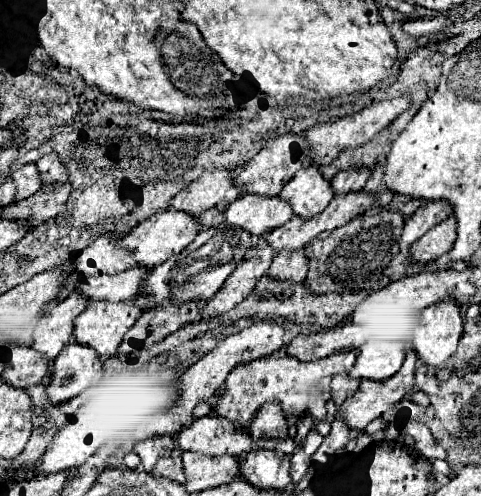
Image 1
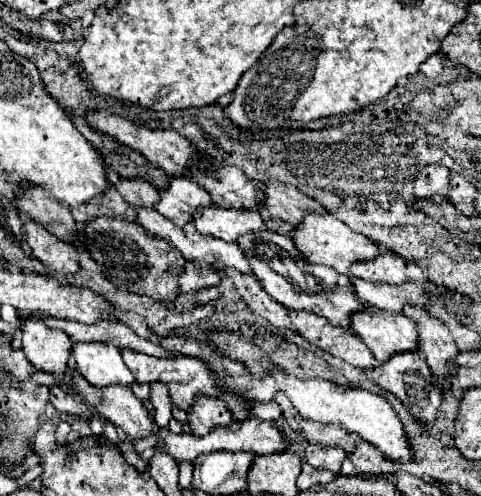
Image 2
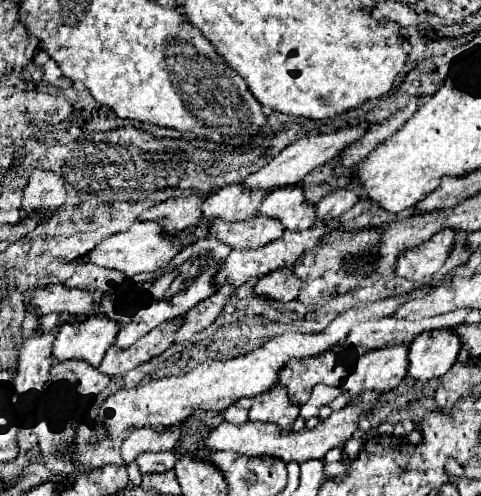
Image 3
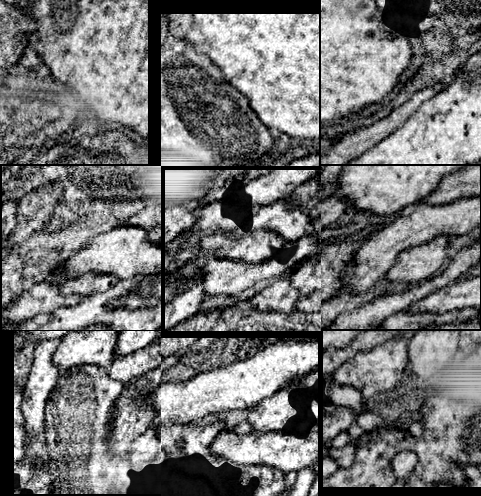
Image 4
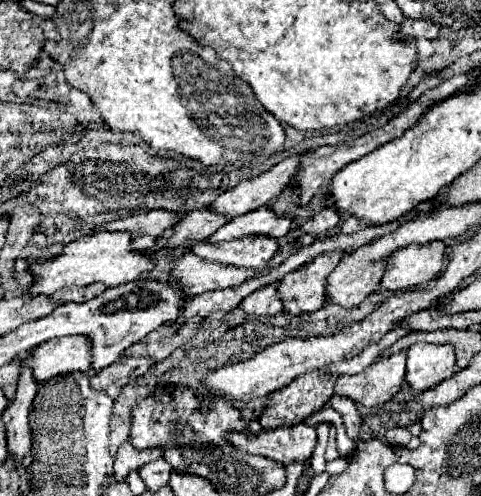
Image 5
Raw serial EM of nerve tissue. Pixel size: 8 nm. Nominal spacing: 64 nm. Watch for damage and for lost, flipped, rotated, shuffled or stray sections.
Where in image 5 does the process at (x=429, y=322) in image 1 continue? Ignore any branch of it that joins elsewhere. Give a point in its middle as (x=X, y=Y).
(x=427, y=364)

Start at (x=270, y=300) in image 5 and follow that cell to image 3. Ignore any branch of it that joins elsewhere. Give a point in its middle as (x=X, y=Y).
(x=280, y=284)

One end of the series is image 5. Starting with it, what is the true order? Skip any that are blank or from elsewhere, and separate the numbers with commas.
5, 4, 3, 2, 1

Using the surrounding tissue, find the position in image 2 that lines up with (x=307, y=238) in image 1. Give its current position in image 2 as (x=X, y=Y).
(x=173, y=238)

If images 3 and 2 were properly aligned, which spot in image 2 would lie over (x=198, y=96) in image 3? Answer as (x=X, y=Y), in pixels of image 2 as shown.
(x=282, y=96)

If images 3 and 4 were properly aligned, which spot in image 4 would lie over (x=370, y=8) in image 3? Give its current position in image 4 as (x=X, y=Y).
(x=370, y=6)

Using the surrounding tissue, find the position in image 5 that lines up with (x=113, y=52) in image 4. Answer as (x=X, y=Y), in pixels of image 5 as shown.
(x=126, y=54)

